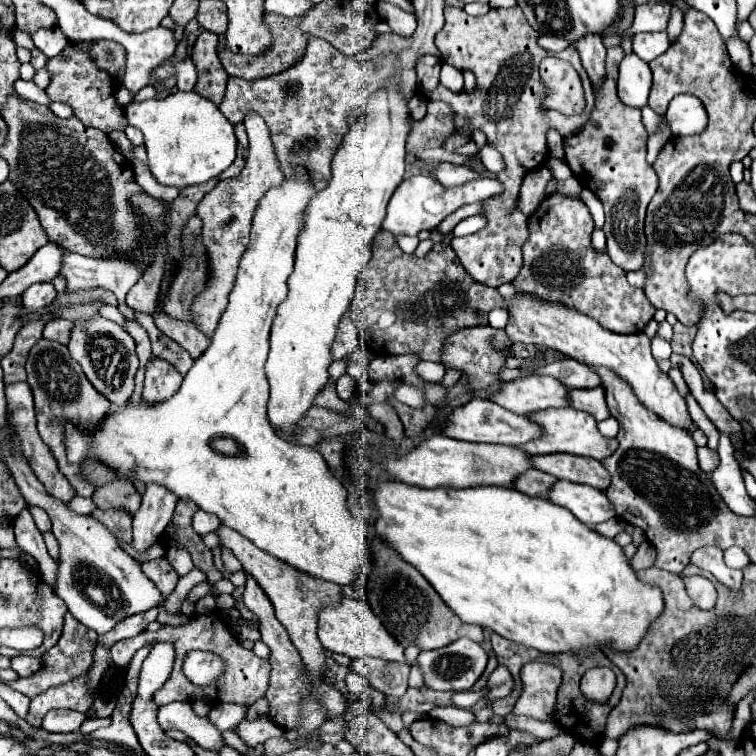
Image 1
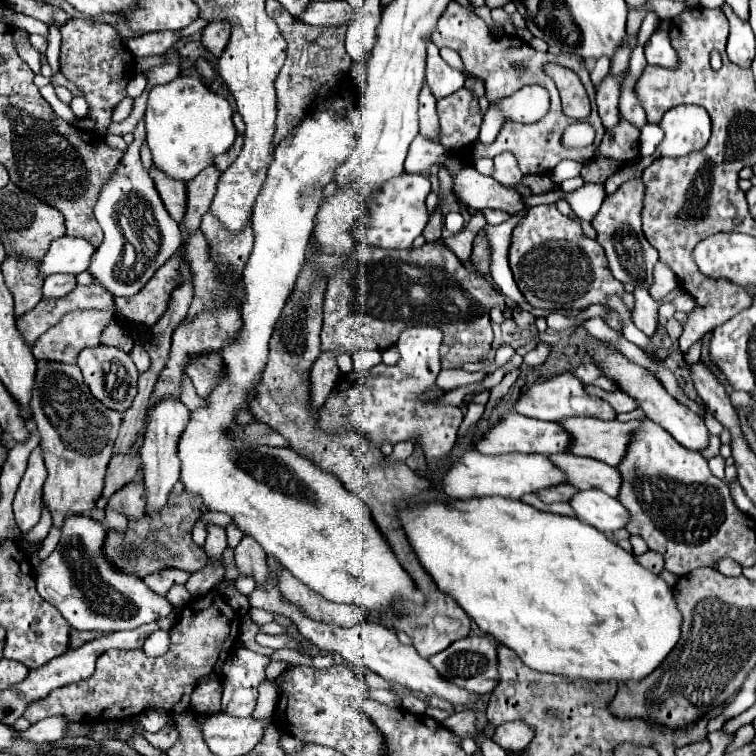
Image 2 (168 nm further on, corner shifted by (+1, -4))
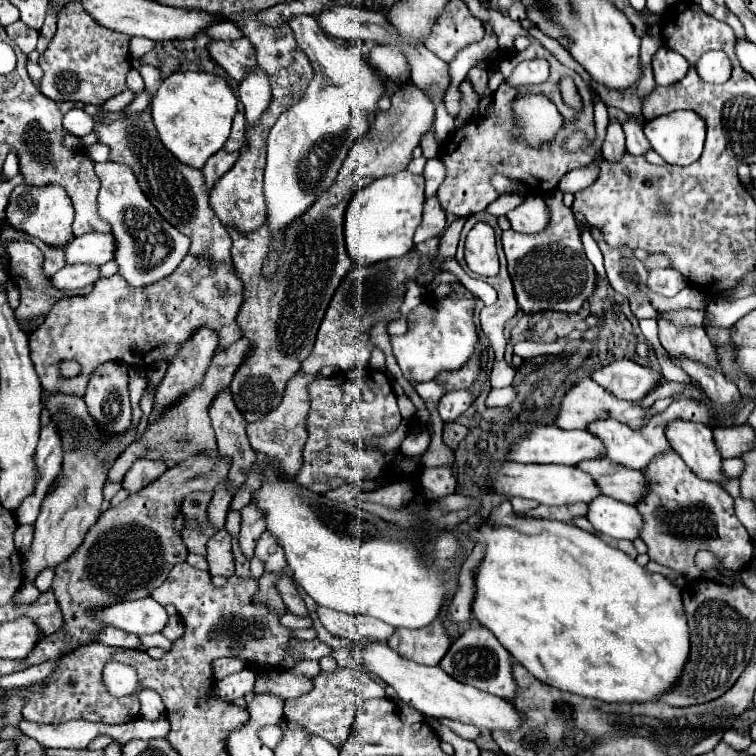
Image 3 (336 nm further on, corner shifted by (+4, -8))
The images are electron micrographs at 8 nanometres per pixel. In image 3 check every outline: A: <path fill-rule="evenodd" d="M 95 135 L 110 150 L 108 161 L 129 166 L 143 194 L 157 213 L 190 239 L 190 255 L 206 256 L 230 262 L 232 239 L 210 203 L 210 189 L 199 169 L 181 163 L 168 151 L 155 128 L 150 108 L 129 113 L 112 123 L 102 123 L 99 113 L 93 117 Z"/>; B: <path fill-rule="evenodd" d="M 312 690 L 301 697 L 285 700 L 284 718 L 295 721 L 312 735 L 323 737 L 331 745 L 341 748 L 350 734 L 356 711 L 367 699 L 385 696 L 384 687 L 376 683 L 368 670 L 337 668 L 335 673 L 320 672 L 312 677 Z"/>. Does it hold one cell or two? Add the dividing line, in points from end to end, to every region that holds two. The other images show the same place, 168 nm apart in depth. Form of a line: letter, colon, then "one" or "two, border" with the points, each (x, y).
A: one
B: one

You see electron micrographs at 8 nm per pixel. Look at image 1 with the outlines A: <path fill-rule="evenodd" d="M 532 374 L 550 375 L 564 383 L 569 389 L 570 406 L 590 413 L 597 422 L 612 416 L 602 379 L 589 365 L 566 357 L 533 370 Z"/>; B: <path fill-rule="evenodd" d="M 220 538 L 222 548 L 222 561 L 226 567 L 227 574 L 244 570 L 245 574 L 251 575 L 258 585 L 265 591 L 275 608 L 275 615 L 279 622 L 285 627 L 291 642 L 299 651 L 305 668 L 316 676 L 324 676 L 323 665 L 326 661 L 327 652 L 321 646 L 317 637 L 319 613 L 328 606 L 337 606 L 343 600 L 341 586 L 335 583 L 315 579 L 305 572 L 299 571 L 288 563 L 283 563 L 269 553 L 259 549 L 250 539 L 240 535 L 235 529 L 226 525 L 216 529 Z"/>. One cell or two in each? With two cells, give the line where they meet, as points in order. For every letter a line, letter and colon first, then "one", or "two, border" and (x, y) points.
A: two, border (600, 386), (571, 388), (569, 390)
B: two, border (223, 549), (229, 549), (241, 563), (243, 569)

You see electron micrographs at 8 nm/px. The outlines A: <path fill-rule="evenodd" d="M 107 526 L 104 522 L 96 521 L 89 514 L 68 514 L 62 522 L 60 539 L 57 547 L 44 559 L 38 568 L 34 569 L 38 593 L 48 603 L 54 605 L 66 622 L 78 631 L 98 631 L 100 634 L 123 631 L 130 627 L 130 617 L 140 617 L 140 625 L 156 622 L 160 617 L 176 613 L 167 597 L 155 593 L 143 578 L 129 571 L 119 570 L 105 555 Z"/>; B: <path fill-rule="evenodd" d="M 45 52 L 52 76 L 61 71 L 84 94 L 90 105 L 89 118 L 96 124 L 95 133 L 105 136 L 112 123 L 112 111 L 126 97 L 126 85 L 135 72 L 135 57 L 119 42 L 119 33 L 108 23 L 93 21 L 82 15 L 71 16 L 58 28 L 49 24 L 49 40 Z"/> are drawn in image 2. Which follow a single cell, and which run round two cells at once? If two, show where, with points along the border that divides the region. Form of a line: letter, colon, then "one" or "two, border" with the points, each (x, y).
A: one
B: two, border (60, 28), (60, 48), (58, 53), (58, 67), (60, 70)

